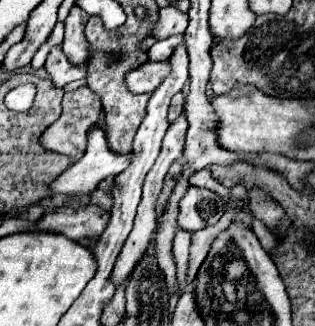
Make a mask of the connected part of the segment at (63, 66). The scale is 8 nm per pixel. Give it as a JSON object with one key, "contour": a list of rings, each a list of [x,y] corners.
{"contour":[[[54,47],[48,53],[46,59],[46,71],[50,73],[50,81],[54,83],[54,87],[64,87],[70,81],[76,79],[86,79],[88,73],[88,61],[74,65],[62,51],[62,47]]]}

